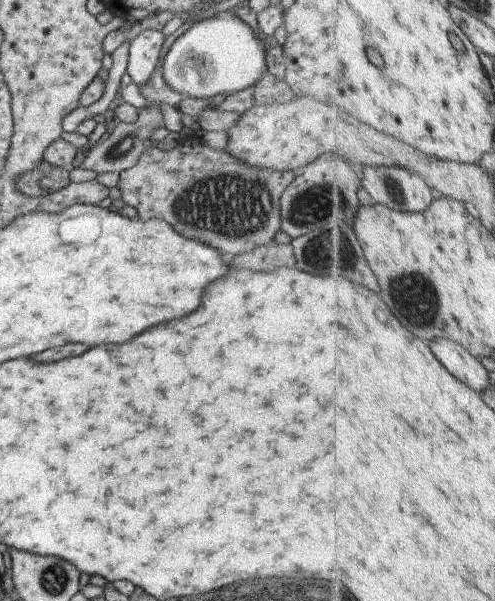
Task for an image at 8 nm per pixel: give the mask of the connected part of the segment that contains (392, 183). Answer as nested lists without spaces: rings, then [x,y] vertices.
[[[401,166],[376,168],[377,174],[385,174],[383,181],[397,203],[402,206],[401,211],[424,212],[431,207],[433,195],[431,186],[426,179],[417,172],[409,171]]]

